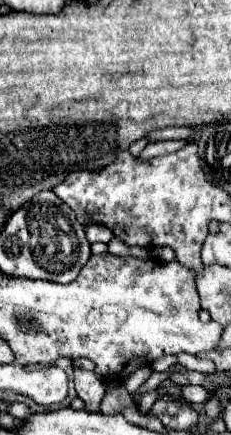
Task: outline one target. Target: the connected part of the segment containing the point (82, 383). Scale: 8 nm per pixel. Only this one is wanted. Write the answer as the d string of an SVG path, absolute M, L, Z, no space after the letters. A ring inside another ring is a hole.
M74 371L74 385L78 397L84 401L84 411L98 413L100 411L100 401L106 393L106 385L92 373L92 371Z

